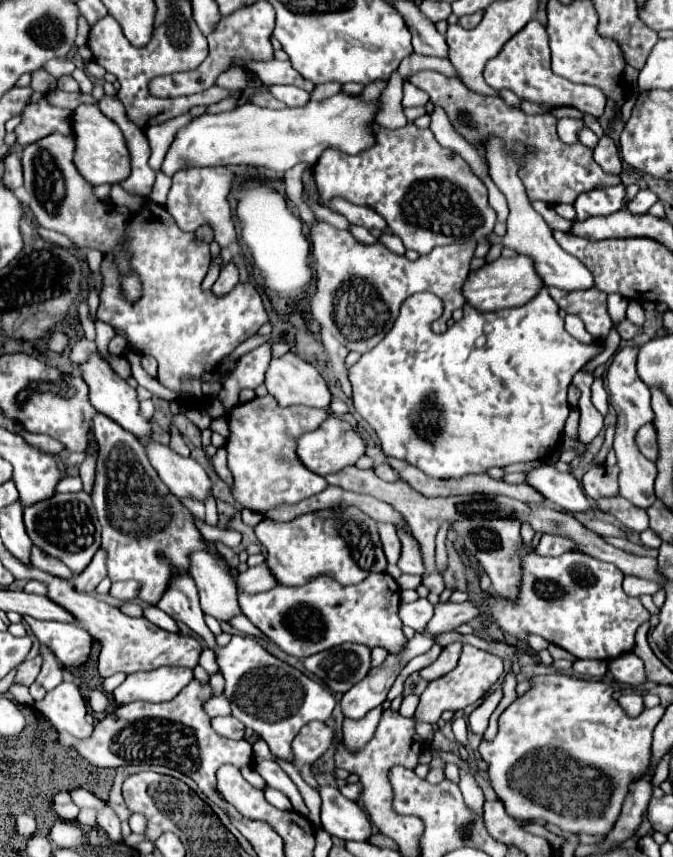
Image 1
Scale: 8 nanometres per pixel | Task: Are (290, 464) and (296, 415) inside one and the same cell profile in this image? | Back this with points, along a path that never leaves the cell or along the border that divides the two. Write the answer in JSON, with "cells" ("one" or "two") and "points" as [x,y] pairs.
{"cells":"one","points":[[289,440]]}

